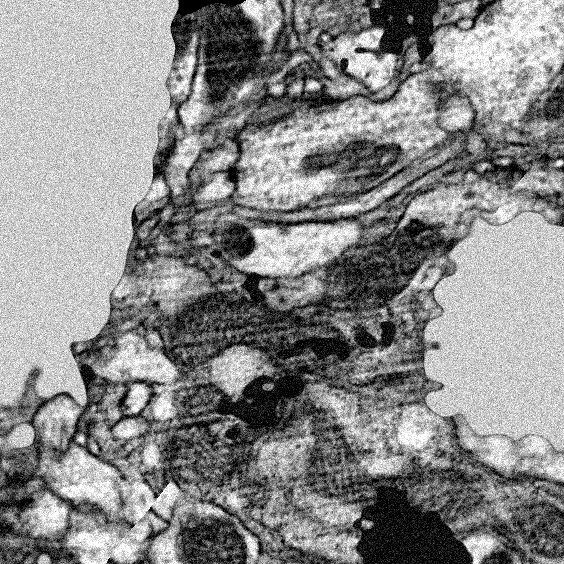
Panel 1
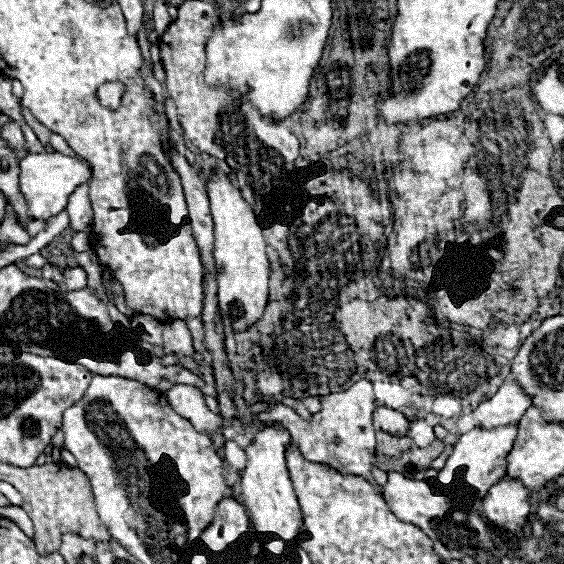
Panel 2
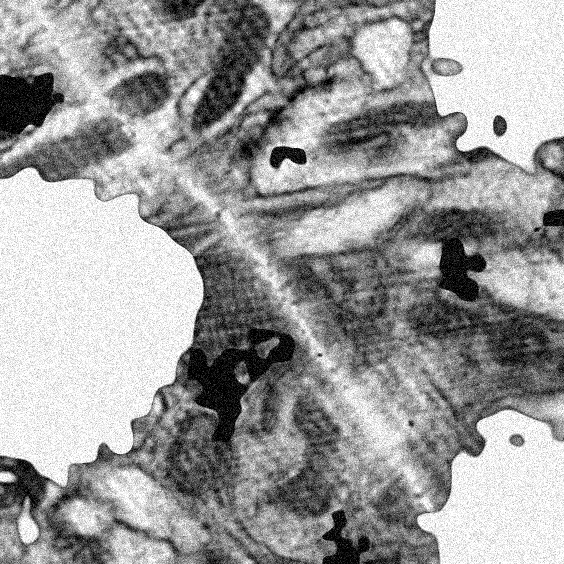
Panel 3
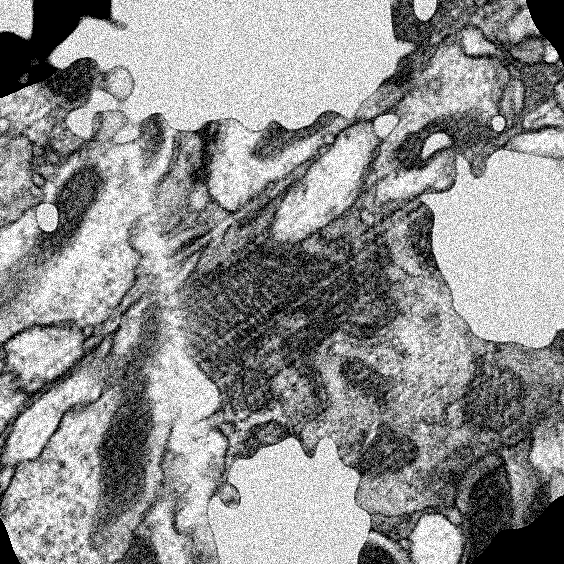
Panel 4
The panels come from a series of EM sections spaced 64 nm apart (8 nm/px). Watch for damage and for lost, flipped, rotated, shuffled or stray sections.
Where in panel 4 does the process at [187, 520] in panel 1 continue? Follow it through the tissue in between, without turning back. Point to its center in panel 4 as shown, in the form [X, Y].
[368, 557]

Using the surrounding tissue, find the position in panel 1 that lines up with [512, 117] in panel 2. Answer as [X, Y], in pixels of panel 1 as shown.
[458, 503]

